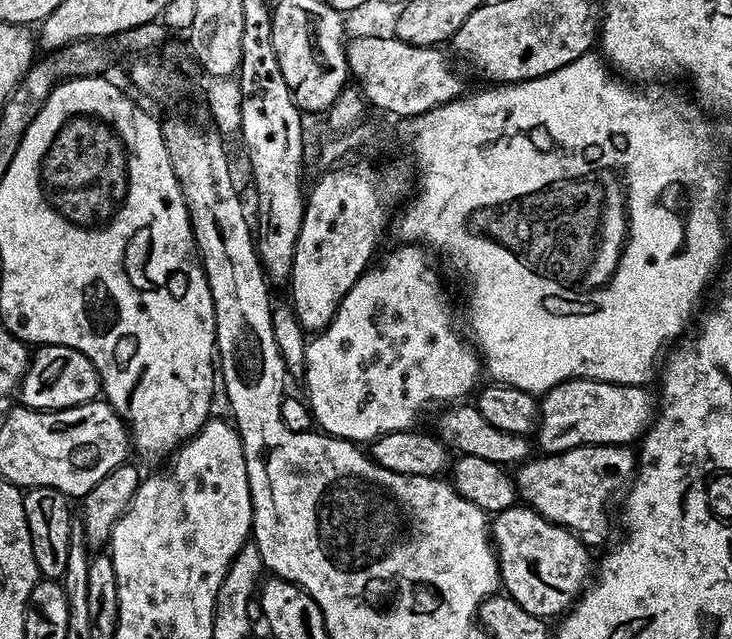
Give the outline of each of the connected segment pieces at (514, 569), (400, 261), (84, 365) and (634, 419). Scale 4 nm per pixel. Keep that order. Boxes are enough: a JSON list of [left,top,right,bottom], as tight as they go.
[[490,506,594,618],[302,242,482,442],[18,344,100,412],[534,380,654,454]]

